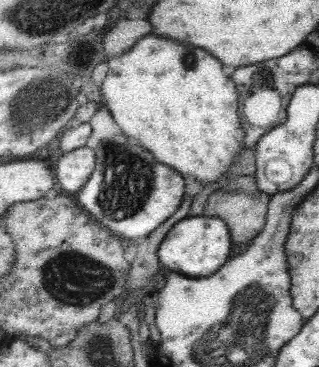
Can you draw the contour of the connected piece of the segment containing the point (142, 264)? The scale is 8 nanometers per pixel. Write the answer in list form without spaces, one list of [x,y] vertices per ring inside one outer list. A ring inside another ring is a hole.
[[[190,196],[183,200],[183,205],[170,219],[163,223],[157,230],[150,232],[144,239],[138,242],[135,259],[131,262],[128,270],[127,288],[128,290],[148,290],[151,278],[159,268],[158,247],[165,238],[169,230],[179,222],[187,218],[187,212],[192,203]]]

